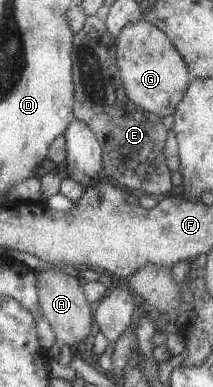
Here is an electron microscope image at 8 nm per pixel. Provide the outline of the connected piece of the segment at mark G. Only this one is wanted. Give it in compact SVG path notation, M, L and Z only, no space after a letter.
M142 19L124 25L118 32L115 39L115 60L127 98L159 118L173 115L176 104L182 99L193 78L166 34Z

